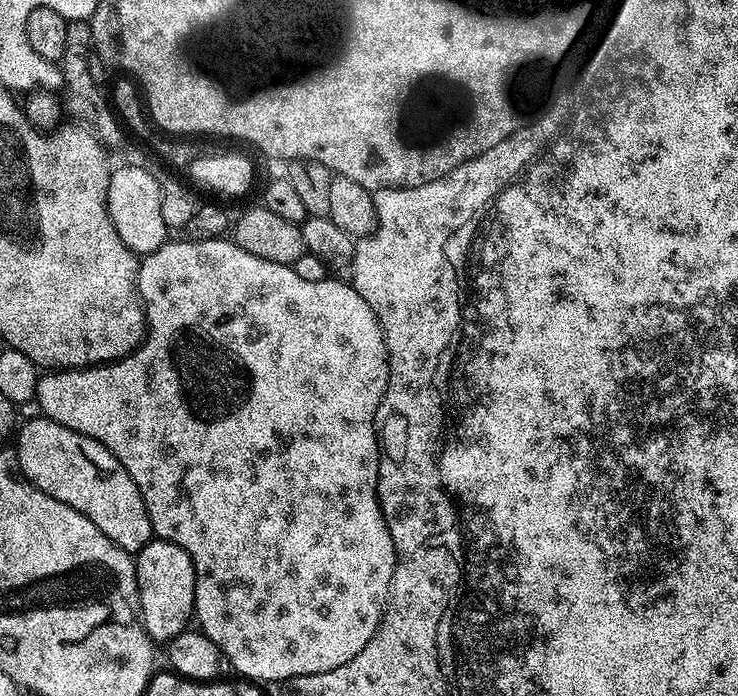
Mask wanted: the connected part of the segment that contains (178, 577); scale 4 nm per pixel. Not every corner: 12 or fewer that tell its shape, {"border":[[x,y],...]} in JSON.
{"border":[[154,538],[135,553],[140,616],[153,641],[189,627],[192,556]]}

